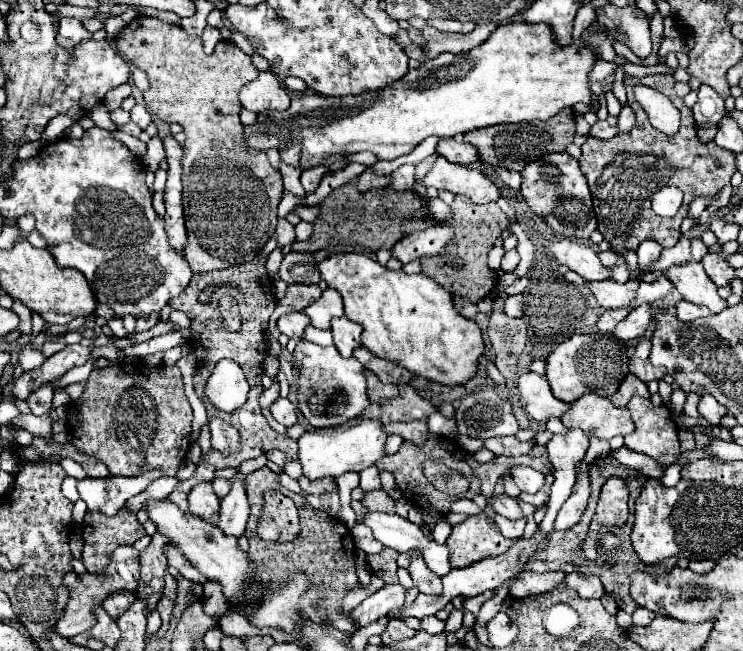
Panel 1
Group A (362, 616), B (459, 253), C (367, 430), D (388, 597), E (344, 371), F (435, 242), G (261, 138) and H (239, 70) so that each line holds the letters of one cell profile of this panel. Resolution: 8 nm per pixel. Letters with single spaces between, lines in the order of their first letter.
A D
B
C
E
F
G
H

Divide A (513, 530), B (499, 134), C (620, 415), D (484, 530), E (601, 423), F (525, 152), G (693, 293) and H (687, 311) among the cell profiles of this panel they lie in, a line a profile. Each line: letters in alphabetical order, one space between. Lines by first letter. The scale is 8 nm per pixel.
A
B F
C E
D
G
H

